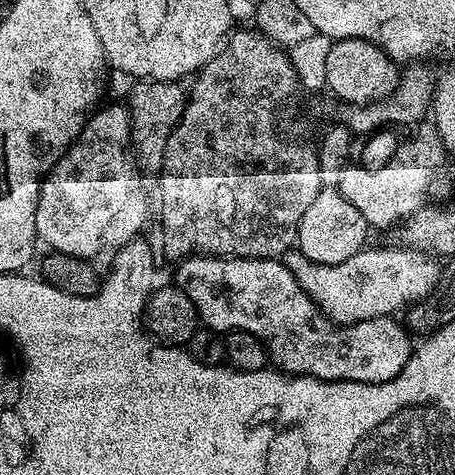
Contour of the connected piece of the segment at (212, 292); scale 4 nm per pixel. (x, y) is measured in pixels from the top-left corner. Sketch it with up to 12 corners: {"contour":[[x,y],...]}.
{"contour":[[192,256],[199,321],[253,332],[274,369],[388,382],[413,353],[394,317],[340,326],[274,258]]}

